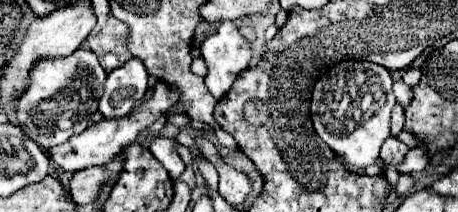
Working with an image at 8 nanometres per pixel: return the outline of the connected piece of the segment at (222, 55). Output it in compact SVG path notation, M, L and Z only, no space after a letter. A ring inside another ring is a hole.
M223 21L223 25L201 43L201 57L207 63L205 85L215 99L221 99L231 89L235 77L247 69L251 47L233 21Z

